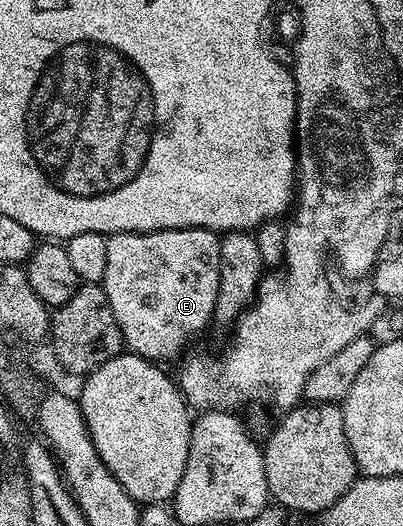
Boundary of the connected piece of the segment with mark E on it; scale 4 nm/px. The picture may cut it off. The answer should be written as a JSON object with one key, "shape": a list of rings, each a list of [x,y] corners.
{"shape":[[[159,229],[157,233],[114,233],[106,243],[106,275],[103,287],[106,299],[110,299],[110,311],[114,311],[114,319],[118,319],[118,327],[124,336],[125,346],[131,352],[153,363],[165,363],[171,357],[179,358],[184,348],[203,331],[213,324],[216,316],[216,300],[218,299],[218,279],[220,278],[220,237],[210,229]]]}

